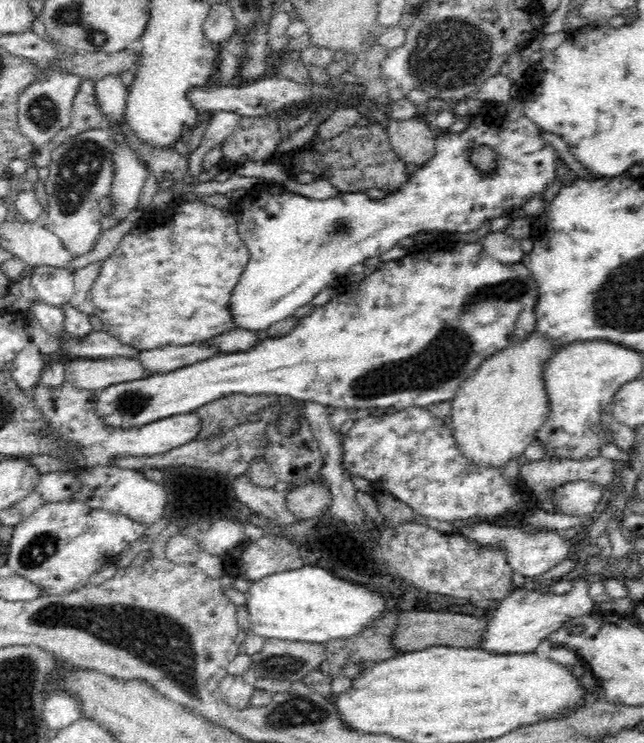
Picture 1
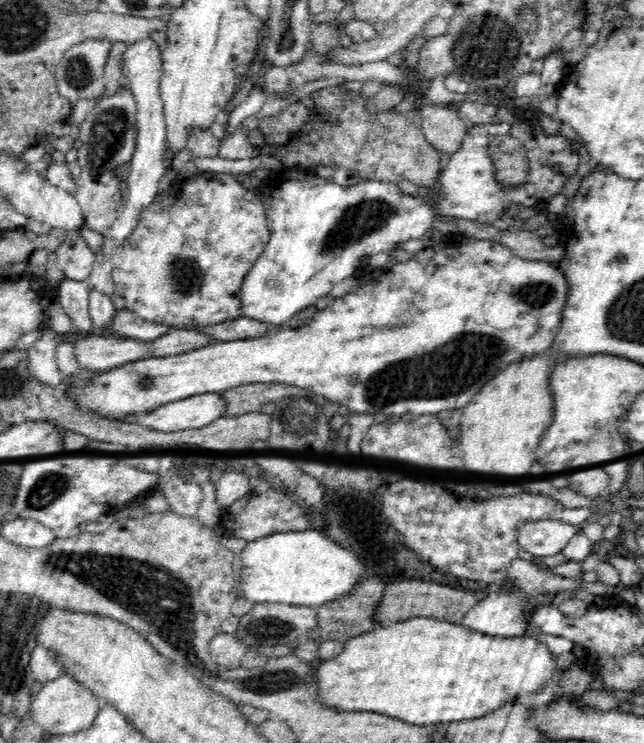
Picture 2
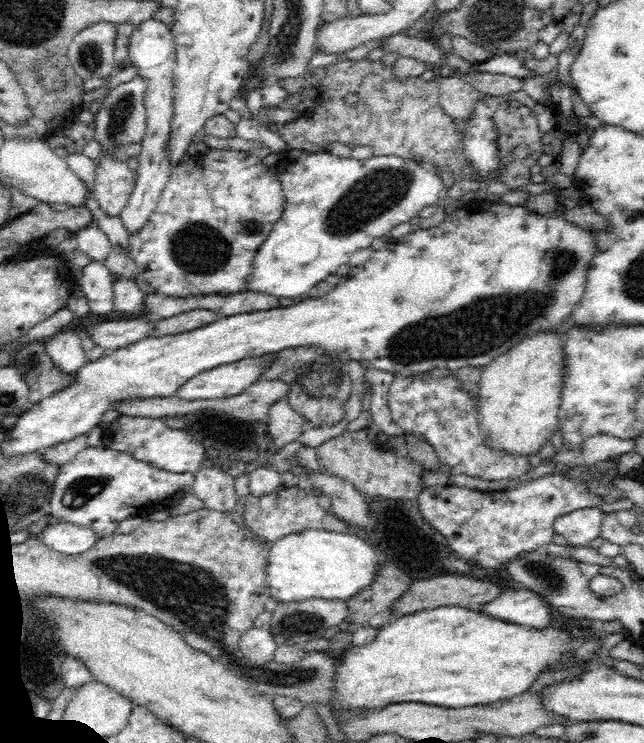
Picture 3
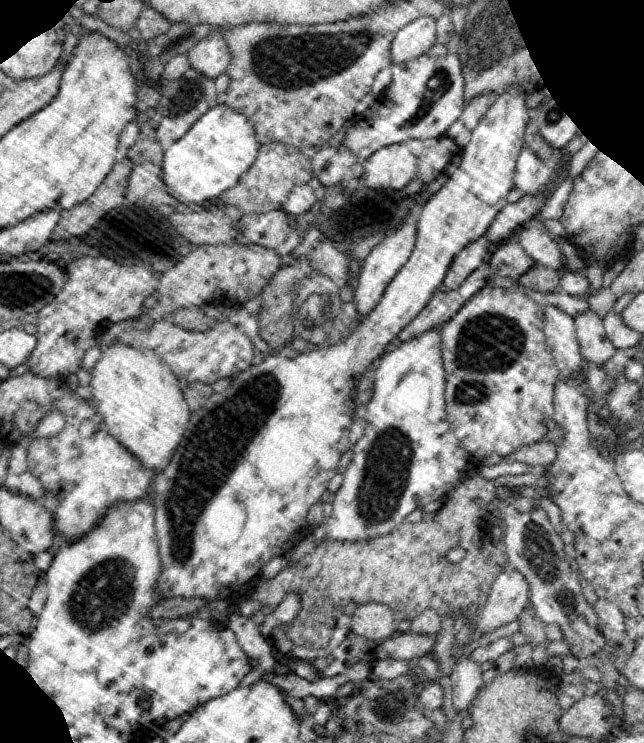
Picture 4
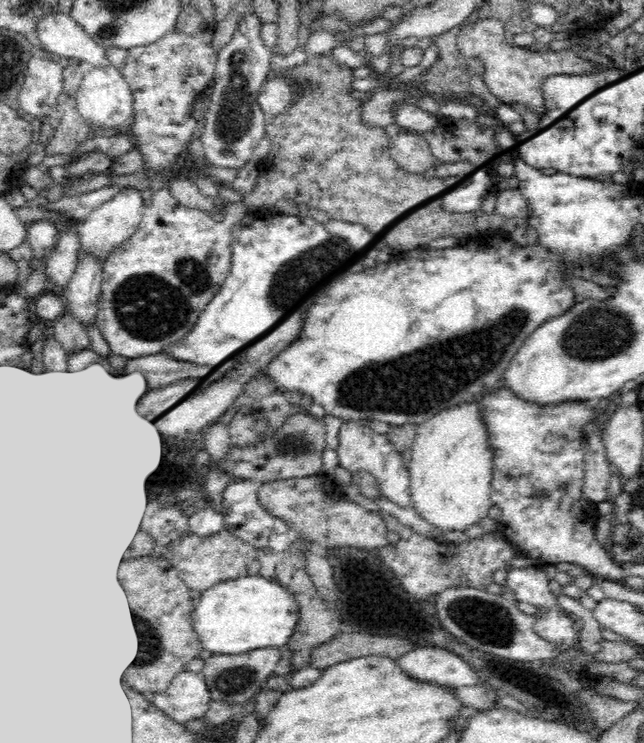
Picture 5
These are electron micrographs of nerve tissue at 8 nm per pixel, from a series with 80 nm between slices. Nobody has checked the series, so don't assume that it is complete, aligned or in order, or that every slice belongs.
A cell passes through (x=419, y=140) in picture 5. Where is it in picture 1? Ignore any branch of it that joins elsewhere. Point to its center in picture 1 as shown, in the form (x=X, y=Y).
(x=413, y=140)

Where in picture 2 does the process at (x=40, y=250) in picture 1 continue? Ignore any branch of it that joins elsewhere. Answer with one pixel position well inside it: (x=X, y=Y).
(x=33, y=197)

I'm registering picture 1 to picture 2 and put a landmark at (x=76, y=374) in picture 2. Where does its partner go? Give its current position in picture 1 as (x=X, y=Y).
(x=62, y=400)

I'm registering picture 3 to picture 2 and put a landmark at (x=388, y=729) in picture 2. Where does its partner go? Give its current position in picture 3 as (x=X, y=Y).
(x=426, y=715)

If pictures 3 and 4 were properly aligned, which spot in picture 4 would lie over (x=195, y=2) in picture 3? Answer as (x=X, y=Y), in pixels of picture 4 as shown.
(x=639, y=540)

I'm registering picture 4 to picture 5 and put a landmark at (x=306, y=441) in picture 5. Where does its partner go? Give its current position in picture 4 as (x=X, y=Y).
(x=270, y=326)

